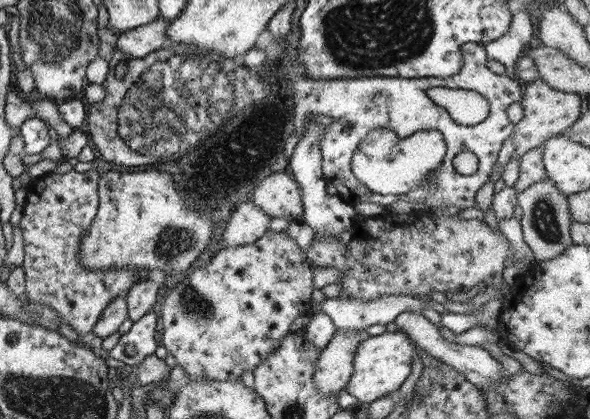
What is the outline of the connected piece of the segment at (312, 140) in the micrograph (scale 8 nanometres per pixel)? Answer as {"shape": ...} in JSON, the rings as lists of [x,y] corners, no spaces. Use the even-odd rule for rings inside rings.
{"shape":[[[316,116],[310,124],[306,124],[304,134],[294,146],[286,166],[286,171],[298,183],[298,190],[300,190],[303,213],[299,219],[308,224],[315,234],[318,233],[324,238],[333,237],[340,231],[346,231],[356,216],[352,205],[346,205],[336,195],[331,197],[325,192],[327,182],[321,171],[321,152],[318,139],[328,124],[330,125],[330,118],[323,118],[323,116]]]}

